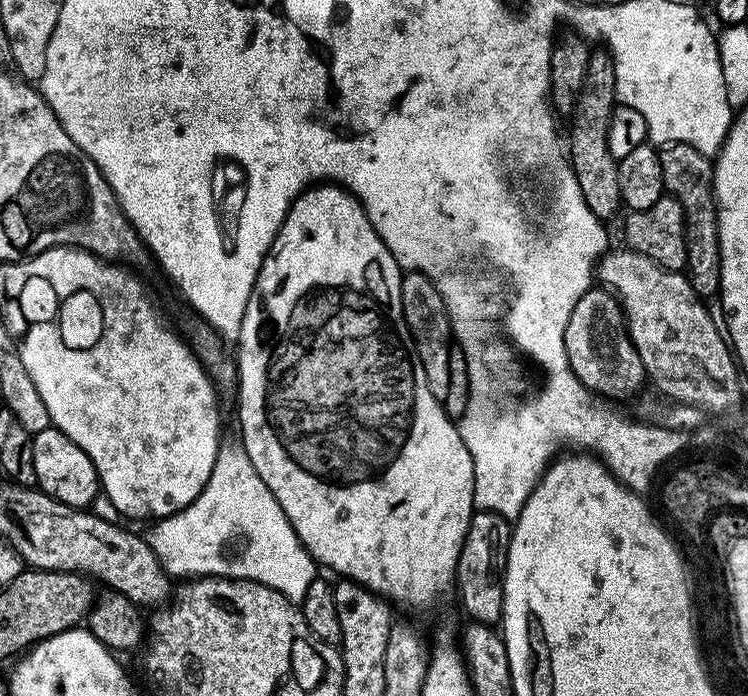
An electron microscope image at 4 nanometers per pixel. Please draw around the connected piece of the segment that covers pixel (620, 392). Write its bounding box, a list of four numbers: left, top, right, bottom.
[563,286,646,398]

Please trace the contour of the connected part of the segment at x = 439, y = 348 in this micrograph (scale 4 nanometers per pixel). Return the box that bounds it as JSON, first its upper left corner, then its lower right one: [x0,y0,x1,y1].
[400,272,454,401]

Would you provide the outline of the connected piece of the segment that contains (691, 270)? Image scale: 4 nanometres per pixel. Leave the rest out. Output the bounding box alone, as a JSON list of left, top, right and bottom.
[659,144,720,298]

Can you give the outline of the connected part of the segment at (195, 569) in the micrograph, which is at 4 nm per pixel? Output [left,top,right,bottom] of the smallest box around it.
[146,443,318,600]

